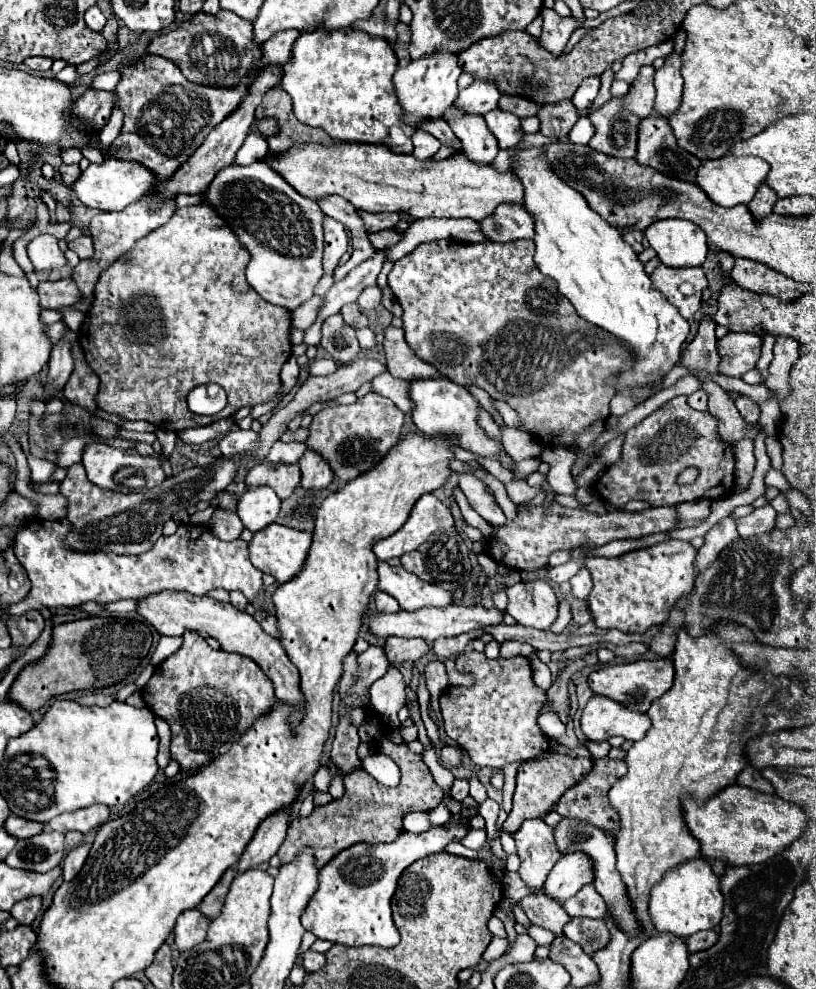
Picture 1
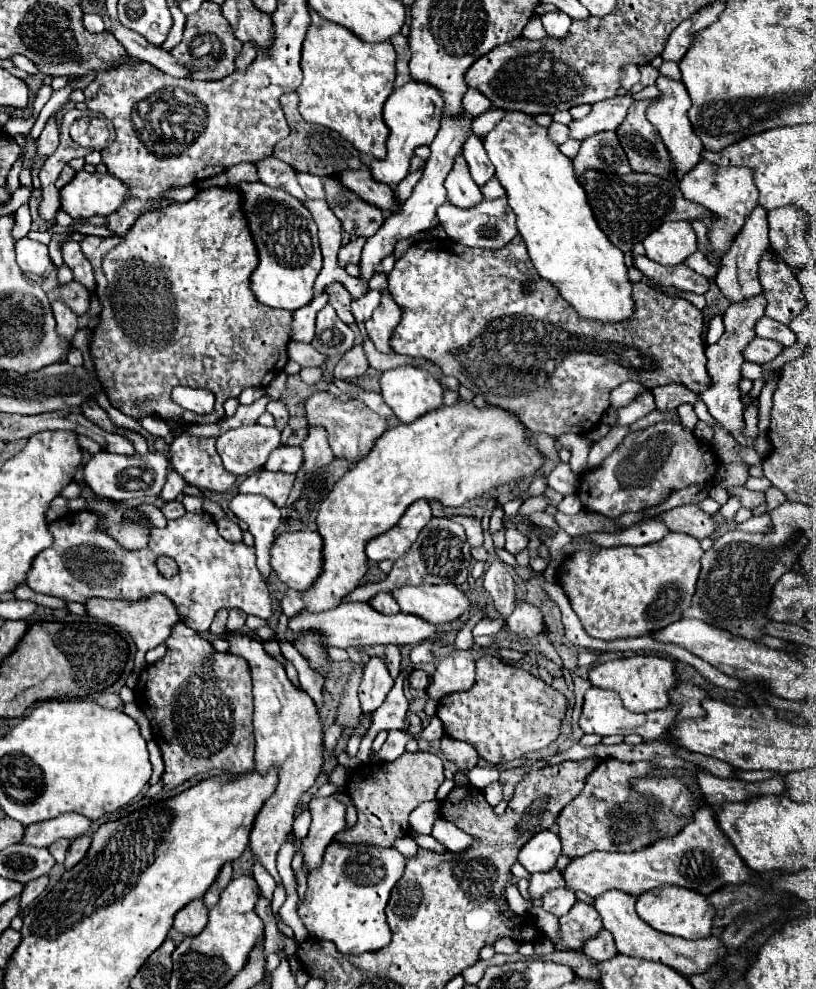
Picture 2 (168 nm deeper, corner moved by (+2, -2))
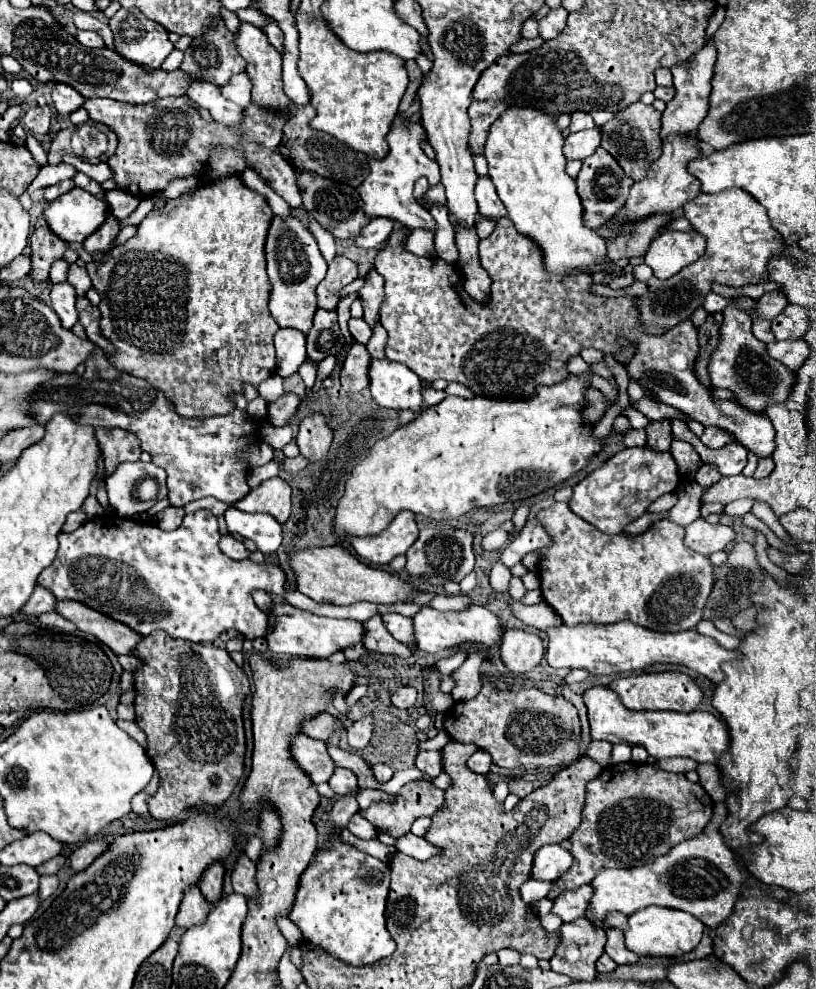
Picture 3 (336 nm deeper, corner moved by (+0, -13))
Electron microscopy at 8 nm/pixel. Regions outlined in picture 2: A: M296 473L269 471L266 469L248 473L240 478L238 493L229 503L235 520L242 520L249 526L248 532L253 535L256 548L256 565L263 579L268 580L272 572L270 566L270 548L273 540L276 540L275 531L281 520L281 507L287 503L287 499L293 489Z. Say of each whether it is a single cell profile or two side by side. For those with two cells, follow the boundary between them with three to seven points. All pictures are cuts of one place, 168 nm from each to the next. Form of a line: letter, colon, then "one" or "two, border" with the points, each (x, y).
A: two, border (238, 493), (260, 493), (268, 497), (280, 508)

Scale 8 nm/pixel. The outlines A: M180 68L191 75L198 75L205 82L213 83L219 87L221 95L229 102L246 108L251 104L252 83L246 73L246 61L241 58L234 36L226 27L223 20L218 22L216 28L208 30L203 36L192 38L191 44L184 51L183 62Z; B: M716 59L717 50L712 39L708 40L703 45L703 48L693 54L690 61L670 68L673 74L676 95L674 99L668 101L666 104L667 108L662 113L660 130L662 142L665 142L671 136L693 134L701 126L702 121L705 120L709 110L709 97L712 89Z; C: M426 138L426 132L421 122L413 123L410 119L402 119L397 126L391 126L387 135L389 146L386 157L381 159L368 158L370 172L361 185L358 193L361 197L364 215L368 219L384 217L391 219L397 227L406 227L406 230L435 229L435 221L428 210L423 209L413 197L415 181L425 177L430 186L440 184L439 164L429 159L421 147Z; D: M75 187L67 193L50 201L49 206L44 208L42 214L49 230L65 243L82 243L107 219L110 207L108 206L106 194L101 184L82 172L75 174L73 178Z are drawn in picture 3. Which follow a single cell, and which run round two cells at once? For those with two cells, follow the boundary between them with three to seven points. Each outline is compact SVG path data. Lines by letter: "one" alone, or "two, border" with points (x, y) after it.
A: two, border (245, 72), (238, 72), (220, 88)
B: one
C: one
D: two, border (75, 187), (83, 188), (106, 202)

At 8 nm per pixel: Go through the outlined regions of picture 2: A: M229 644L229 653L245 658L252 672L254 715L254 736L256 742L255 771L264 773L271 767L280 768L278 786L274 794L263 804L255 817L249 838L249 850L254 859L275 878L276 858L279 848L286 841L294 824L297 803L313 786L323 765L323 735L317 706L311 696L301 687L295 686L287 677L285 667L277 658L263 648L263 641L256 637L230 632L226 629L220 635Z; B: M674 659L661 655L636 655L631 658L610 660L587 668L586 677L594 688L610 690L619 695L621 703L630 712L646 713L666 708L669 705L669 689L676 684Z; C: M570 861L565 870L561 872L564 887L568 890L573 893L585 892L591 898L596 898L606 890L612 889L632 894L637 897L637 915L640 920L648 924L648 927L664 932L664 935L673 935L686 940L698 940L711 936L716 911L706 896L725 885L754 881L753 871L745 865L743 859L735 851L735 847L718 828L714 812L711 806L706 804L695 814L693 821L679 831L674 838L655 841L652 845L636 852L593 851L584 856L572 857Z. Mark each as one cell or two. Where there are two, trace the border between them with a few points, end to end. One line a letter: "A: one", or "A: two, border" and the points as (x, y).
A: one
B: one
C: two, border (705, 896), (688, 887), (664, 883), (648, 889), (637, 897)

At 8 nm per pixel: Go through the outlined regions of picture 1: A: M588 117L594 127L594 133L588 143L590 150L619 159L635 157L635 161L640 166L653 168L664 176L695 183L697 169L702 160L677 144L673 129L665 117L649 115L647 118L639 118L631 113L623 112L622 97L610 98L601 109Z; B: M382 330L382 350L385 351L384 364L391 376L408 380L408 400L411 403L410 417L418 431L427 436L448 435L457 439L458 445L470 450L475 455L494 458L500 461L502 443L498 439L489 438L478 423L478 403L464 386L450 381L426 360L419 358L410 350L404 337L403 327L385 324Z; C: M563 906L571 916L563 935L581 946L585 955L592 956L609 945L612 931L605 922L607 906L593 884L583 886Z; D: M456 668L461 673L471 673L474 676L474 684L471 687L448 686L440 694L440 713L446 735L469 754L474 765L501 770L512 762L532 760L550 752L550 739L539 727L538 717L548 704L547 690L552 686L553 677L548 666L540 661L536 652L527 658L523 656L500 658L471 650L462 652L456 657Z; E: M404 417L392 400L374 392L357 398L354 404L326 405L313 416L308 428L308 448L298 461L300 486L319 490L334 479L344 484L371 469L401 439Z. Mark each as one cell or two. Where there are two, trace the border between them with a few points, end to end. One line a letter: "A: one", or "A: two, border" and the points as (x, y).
A: two, border (642, 118), (637, 123), (636, 151), (634, 156)
B: two, border (441, 377), (417, 377), (408, 381)
C: two, border (571, 917), (588, 916), (604, 919)
D: two, border (530, 657), (533, 680), (546, 691)
E: two, border (308, 448), (314, 449), (324, 457), (333, 472), (334, 478)

